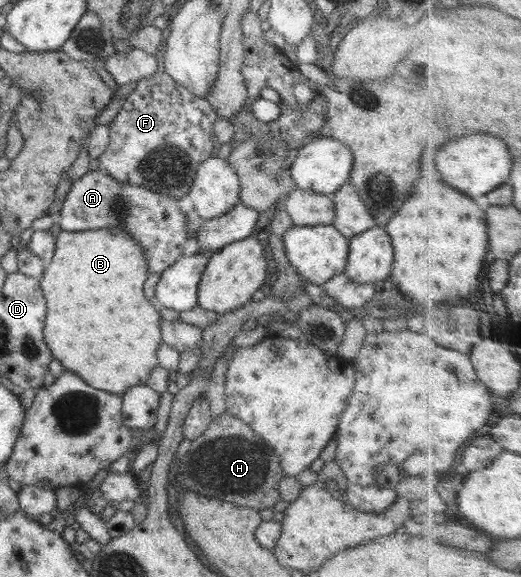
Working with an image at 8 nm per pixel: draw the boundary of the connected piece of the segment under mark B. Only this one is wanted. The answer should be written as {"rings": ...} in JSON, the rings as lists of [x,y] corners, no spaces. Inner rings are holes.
{"rings":[[[105,227],[104,229],[92,229],[85,232],[67,232],[62,230],[55,238],[55,252],[50,263],[44,268],[43,276],[39,278],[44,297],[46,297],[46,327],[44,327],[44,341],[48,345],[50,353],[58,359],[63,369],[69,369],[72,373],[81,377],[88,385],[96,389],[106,390],[121,396],[126,389],[133,385],[144,385],[150,375],[150,371],[158,365],[157,349],[162,343],[160,324],[163,319],[156,306],[144,296],[143,285],[149,275],[149,266],[146,263],[141,245],[122,227]]]}

